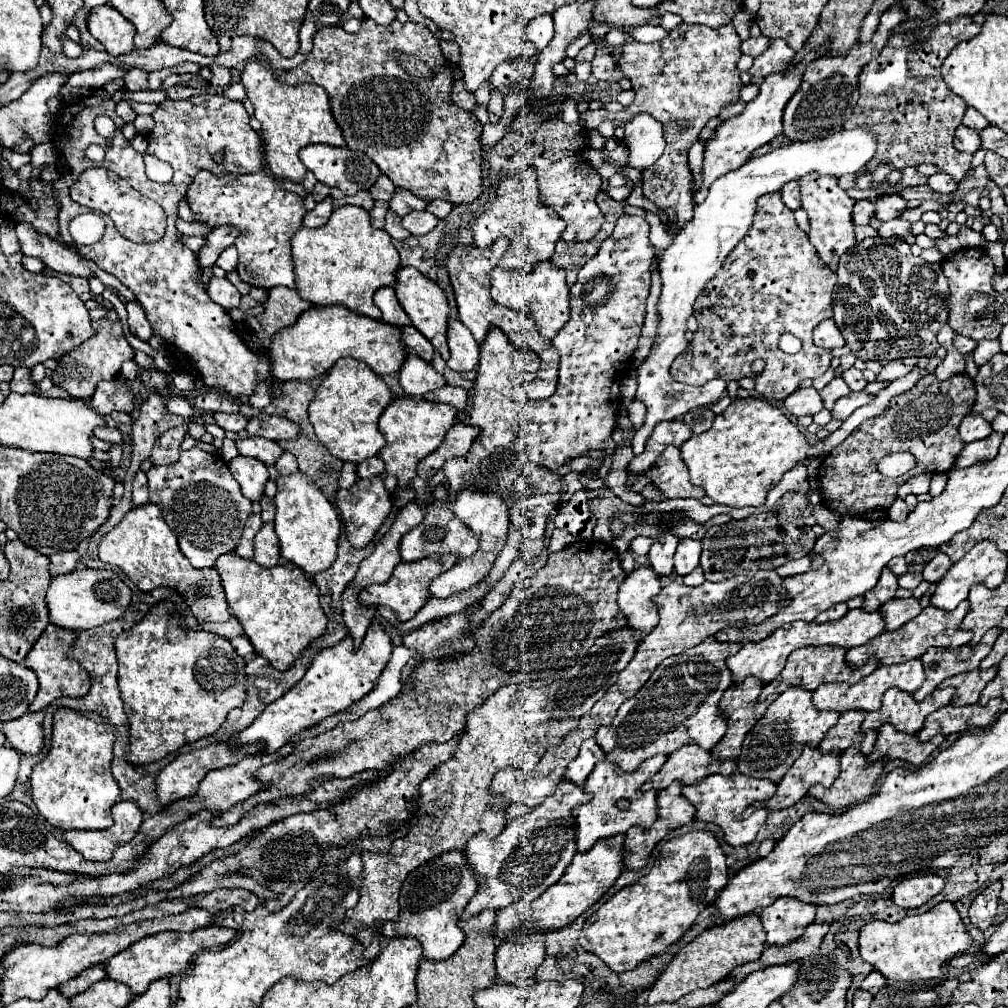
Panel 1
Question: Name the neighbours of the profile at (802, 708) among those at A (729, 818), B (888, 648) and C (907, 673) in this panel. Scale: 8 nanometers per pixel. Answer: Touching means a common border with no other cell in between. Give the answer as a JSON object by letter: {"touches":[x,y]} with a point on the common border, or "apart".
{"A":{"touches":[756,777]},"B":"apart","C":{"touches":[821,709]}}

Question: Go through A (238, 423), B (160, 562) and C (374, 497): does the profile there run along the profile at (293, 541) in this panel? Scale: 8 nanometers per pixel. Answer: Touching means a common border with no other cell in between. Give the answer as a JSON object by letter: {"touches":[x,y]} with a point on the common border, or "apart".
{"A":"apart","B":"apart","C":{"touches":[339,517]}}

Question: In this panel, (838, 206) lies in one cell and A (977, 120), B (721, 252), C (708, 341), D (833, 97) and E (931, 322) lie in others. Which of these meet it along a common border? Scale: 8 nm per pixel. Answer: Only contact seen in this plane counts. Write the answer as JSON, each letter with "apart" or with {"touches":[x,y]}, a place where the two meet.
{"A":"apart","B":{"touches":[817,173]},"C":{"touches":[815,252]},"D":"apart","E":{"touches":[846,251]}}

